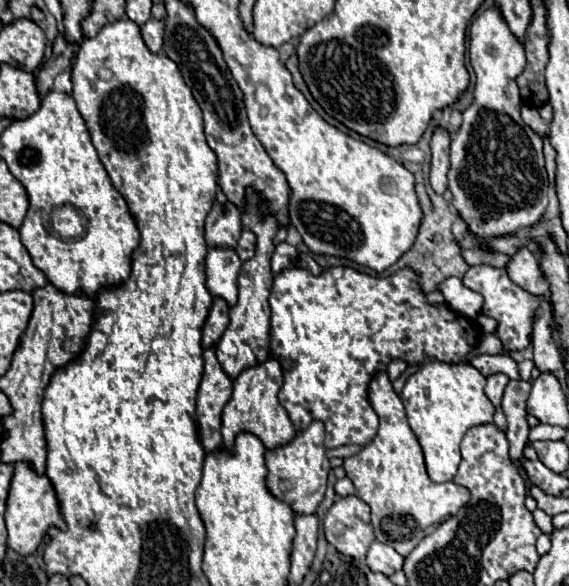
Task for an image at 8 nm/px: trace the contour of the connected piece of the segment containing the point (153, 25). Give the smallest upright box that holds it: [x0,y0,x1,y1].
[142,17,164,53]

